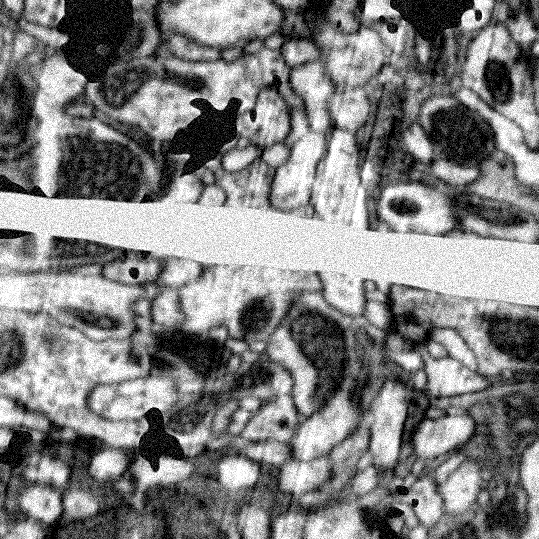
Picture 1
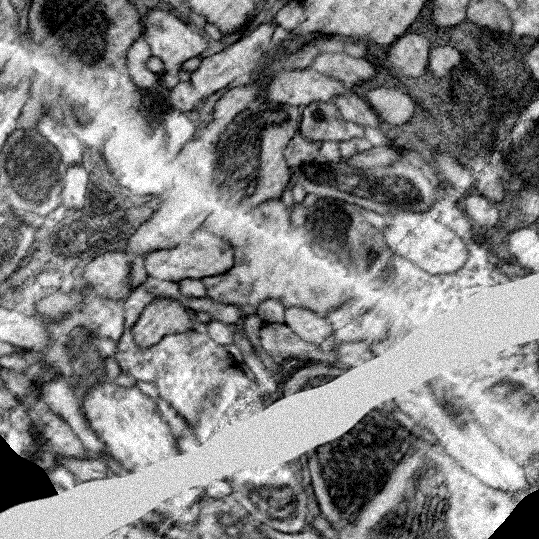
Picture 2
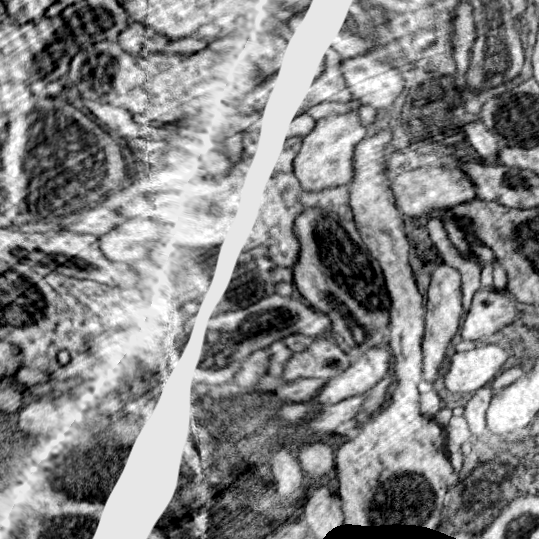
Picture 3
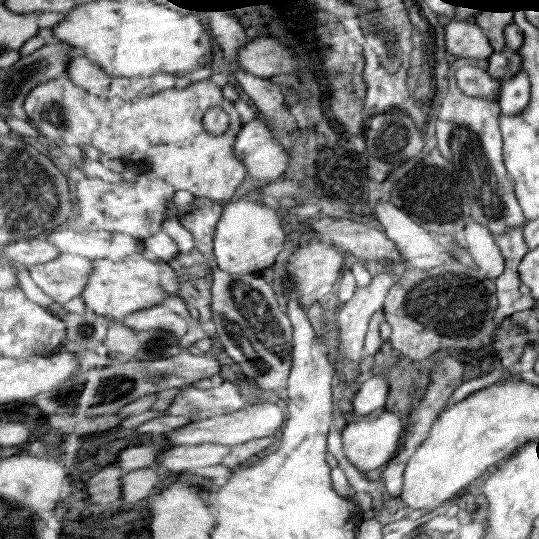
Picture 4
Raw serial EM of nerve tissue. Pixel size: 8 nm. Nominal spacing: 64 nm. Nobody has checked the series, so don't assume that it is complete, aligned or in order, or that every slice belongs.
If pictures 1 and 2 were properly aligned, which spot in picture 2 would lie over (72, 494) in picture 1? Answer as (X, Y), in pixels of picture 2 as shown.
(529, 216)

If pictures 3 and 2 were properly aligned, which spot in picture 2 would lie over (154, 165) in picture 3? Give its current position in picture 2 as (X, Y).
(289, 361)

